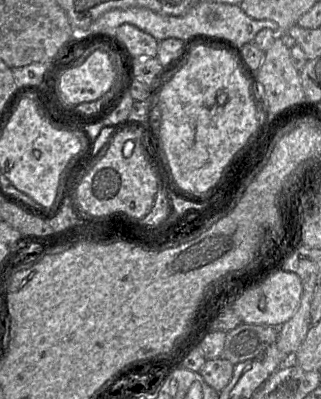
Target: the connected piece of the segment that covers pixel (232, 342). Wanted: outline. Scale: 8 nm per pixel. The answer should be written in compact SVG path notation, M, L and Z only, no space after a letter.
M240 323L227 332L222 357L233 365L253 359L276 341L278 332L268 325Z

